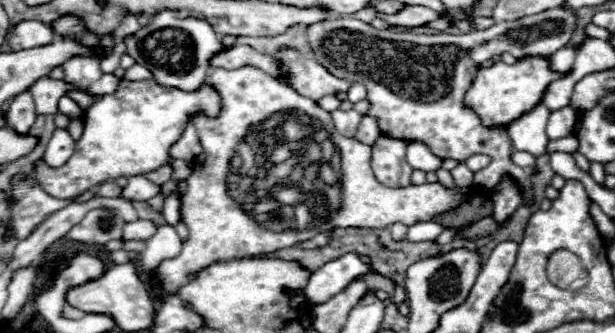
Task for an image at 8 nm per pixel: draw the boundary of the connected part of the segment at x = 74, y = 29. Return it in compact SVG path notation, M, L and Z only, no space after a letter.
M58 18L56 26L52 26L52 32L56 36L82 36L82 42L96 42L94 34L88 34L76 18Z

